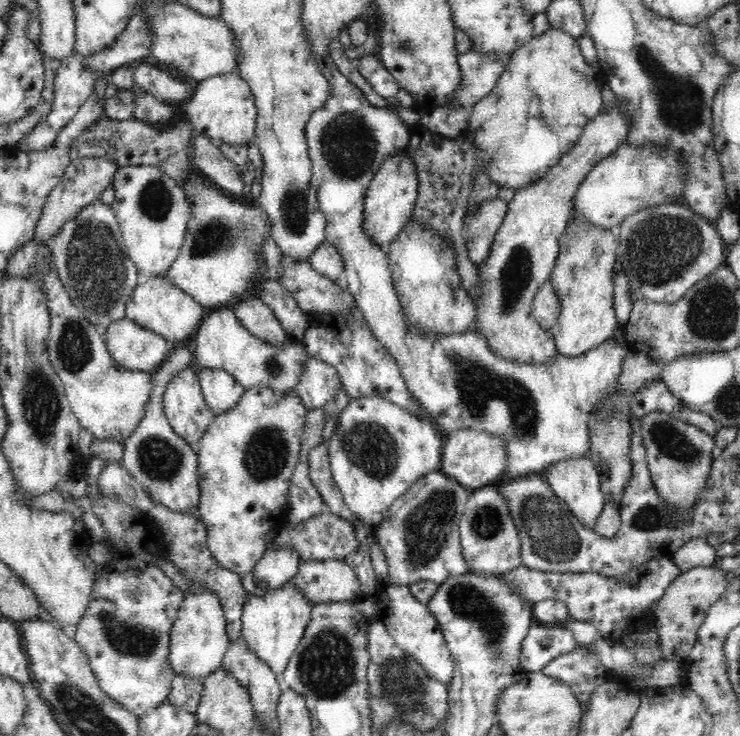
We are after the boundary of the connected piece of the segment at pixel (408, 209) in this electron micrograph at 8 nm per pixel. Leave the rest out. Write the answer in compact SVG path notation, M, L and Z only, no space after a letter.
M398 150L394 156L390 156L374 174L372 182L367 189L366 202L364 204L364 226L366 235L379 244L382 252L389 254L390 242L396 239L411 220L413 209L418 198L418 175L416 165L403 150Z

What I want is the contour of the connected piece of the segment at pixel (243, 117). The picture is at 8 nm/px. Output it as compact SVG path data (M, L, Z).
M237 72L211 76L193 85L186 104L186 118L197 135L206 135L217 143L246 144L254 134L257 108L249 84Z

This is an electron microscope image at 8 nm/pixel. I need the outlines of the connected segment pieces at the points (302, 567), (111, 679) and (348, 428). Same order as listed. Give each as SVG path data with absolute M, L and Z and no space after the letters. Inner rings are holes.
M344 559L300 562L298 573L289 582L314 605L364 597L354 569Z
M143 561L132 572L138 574L135 579L113 566L99 571L92 600L77 626L75 641L86 653L100 689L139 718L148 709L161 706L172 690L176 673L167 656L170 633L184 594L154 562ZM132 582L135 589L130 593Z
M382 397L356 398L336 415L329 426L326 442L332 476L348 508L371 533L382 524L383 514L398 496L405 494L422 476L440 470L445 438L432 421L413 415Z

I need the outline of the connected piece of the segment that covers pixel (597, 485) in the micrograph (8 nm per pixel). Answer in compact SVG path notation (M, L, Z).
M580 456L580 458L560 460L556 463L550 466L544 477L551 484L557 498L566 504L571 513L580 521L580 524L588 526L588 528L594 528L605 505L605 498L604 491L601 489L600 476L593 460L590 456L588 458Z

